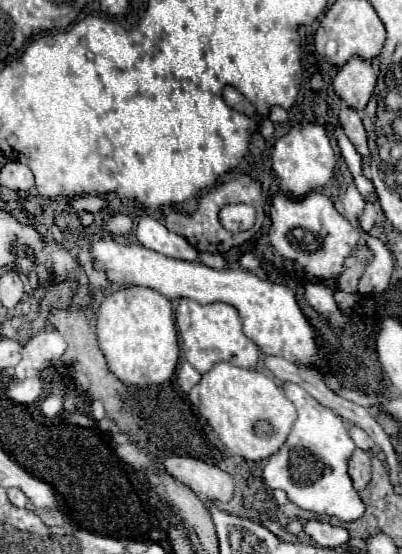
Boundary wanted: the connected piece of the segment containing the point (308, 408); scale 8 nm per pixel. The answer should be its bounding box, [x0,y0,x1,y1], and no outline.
[265,381,365,521]

